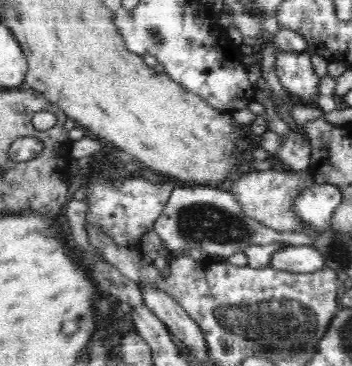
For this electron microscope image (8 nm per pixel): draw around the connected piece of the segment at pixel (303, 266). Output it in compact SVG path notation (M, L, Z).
M286 245L272 255L270 266L289 272L313 272L325 267L324 255L314 246Z

